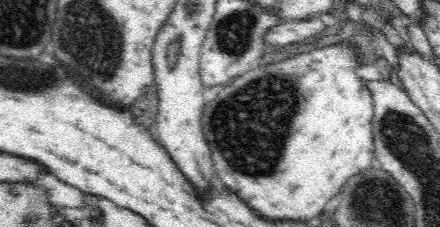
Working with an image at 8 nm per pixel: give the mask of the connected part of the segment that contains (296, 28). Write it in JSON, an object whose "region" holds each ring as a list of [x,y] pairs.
{"region":[[[309,17],[306,21],[279,21],[264,37],[267,45],[291,45],[305,38],[320,34],[325,28],[321,17]]]}

